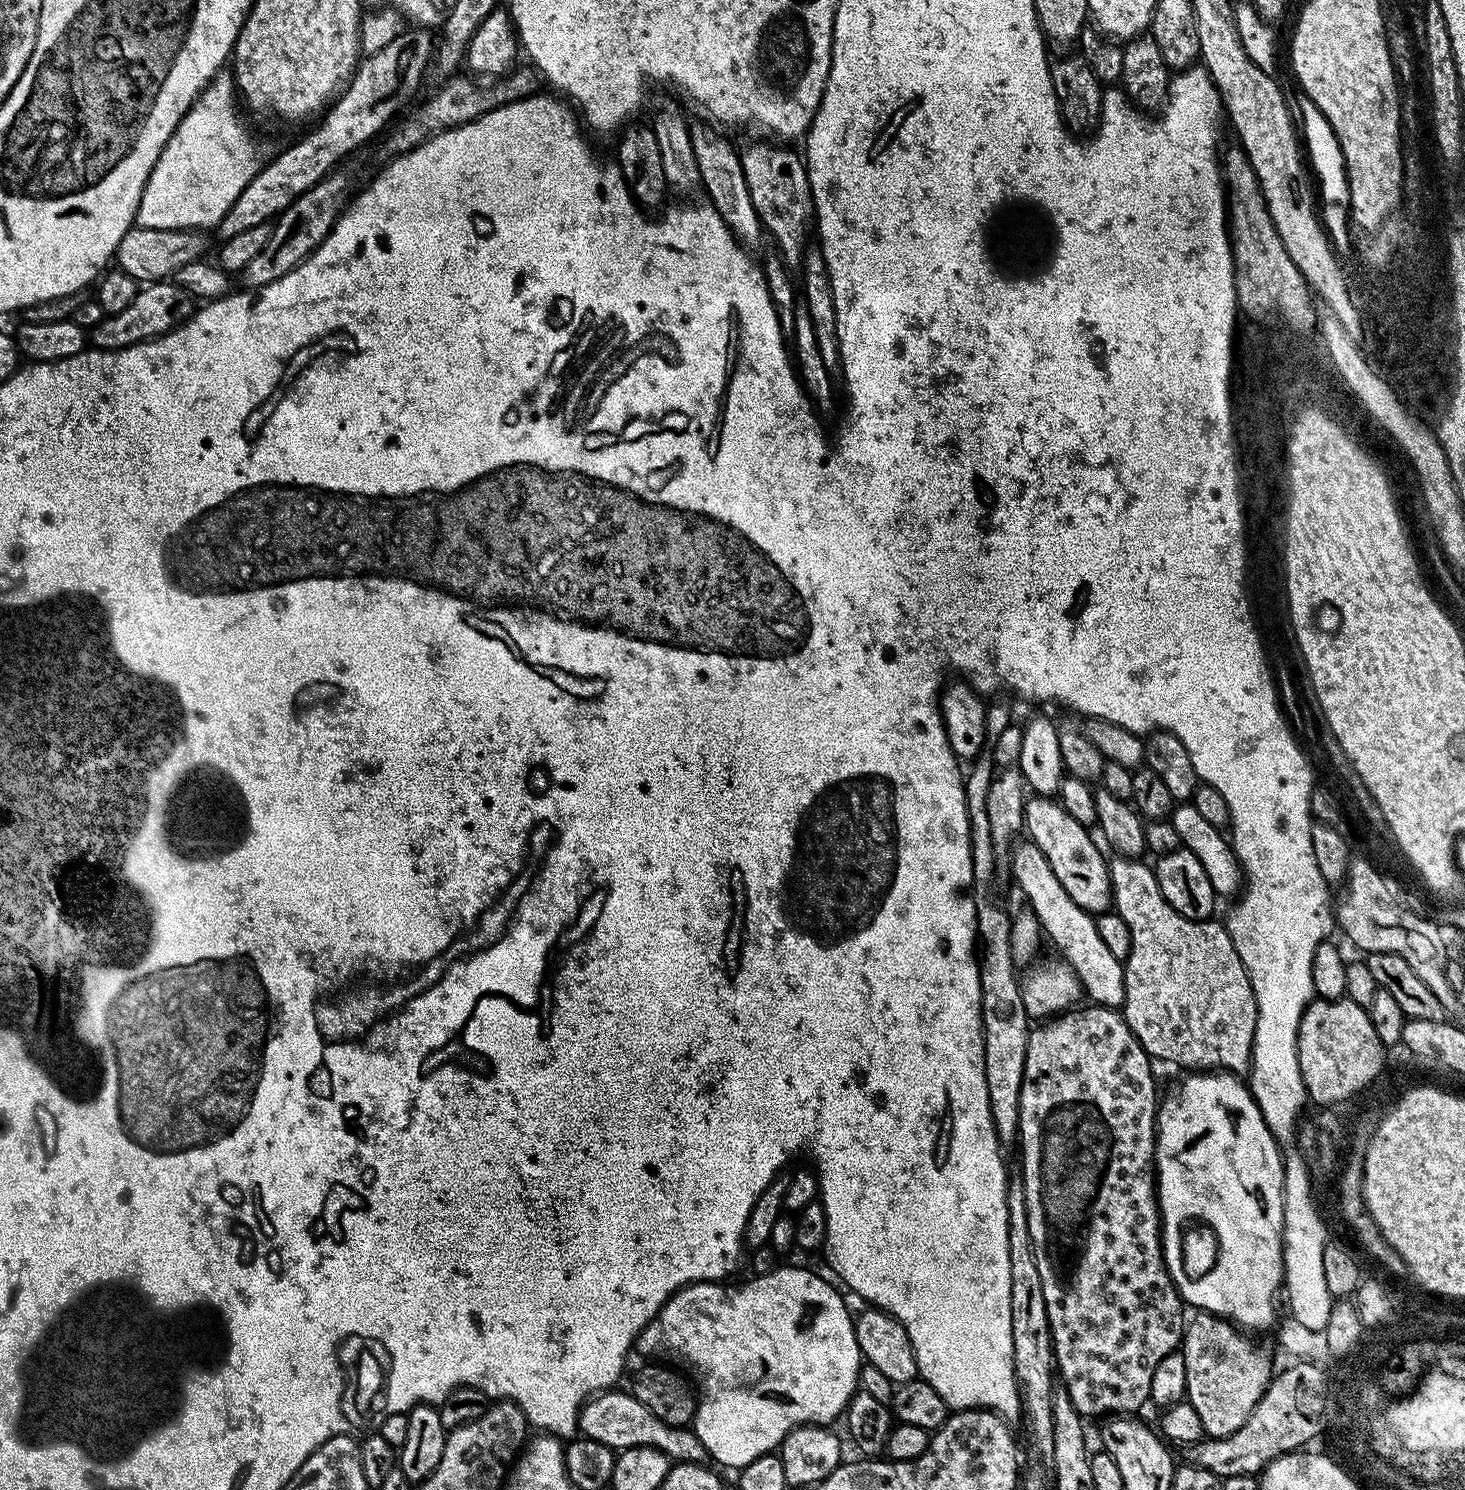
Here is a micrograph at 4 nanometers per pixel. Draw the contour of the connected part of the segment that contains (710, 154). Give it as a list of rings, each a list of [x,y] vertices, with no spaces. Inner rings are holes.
[[[698,126],[692,128],[692,145],[694,158],[698,162],[700,171],[700,184],[712,199],[711,207],[724,219],[732,235],[741,244],[751,246],[758,243],[760,236],[762,237],[762,225],[754,210],[754,202],[750,202],[750,190],[746,186],[746,178],[740,165],[737,149],[732,149],[726,141],[711,136],[706,129]]]

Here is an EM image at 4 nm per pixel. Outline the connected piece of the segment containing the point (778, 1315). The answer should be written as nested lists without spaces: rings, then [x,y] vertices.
[[[773,1267],[771,1272],[764,1276],[752,1276],[745,1284],[728,1284],[729,1282],[701,1282],[699,1284],[685,1284],[658,1310],[658,1314],[640,1331],[634,1341],[635,1351],[645,1352],[645,1357],[655,1358],[660,1362],[667,1362],[672,1366],[688,1364],[690,1371],[696,1375],[695,1383],[698,1385],[698,1403],[696,1406],[696,1419],[694,1431],[702,1446],[706,1446],[709,1457],[728,1468],[739,1470],[744,1468],[754,1458],[767,1456],[773,1450],[779,1449],[780,1443],[786,1438],[791,1428],[799,1424],[831,1425],[831,1420],[839,1421],[850,1398],[858,1390],[862,1357],[853,1313],[848,1313],[844,1300],[823,1280],[815,1276],[808,1268],[780,1268]]]

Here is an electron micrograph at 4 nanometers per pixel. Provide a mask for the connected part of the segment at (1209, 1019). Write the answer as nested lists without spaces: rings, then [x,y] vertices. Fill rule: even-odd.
[[[1116,858],[1109,863],[1110,878],[1112,879],[1112,903],[1114,911],[1120,915],[1122,922],[1130,926],[1130,954],[1128,959],[1123,961],[1124,965],[1124,1003],[1122,1005],[1122,1015],[1125,1022],[1130,1026],[1130,1030],[1138,1038],[1140,1045],[1146,1049],[1149,1057],[1153,1061],[1165,1060],[1168,1064],[1181,1064],[1184,1070],[1219,1070],[1233,1074],[1244,1074],[1252,1067],[1252,1043],[1254,1042],[1254,1030],[1256,1029],[1256,999],[1252,983],[1248,977],[1248,971],[1244,968],[1242,958],[1238,958],[1238,950],[1234,950],[1234,942],[1230,938],[1227,927],[1223,923],[1215,924],[1215,919],[1191,920],[1182,918],[1170,902],[1162,894],[1162,890],[1156,881],[1155,871],[1143,864],[1144,860]]]

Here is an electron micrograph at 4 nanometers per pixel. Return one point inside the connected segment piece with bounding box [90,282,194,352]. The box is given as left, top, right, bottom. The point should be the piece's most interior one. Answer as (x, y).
(159, 308)

